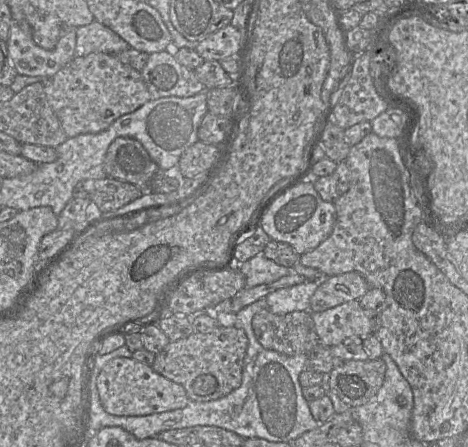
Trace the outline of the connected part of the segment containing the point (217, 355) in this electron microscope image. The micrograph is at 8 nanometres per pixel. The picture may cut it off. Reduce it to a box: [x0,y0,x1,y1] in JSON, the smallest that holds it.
[152,321,248,402]

